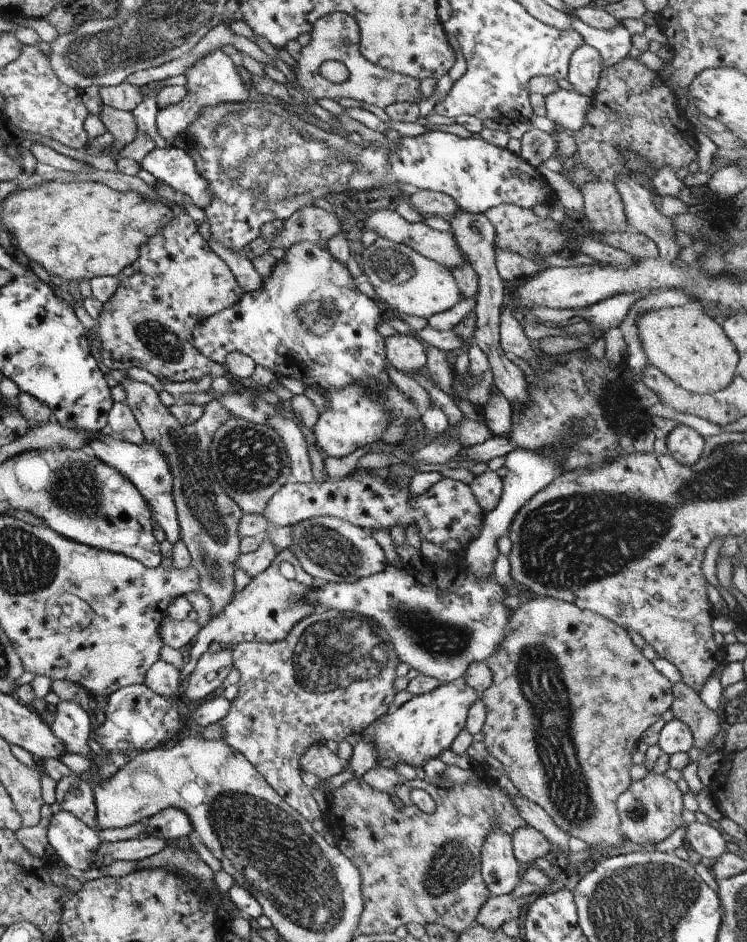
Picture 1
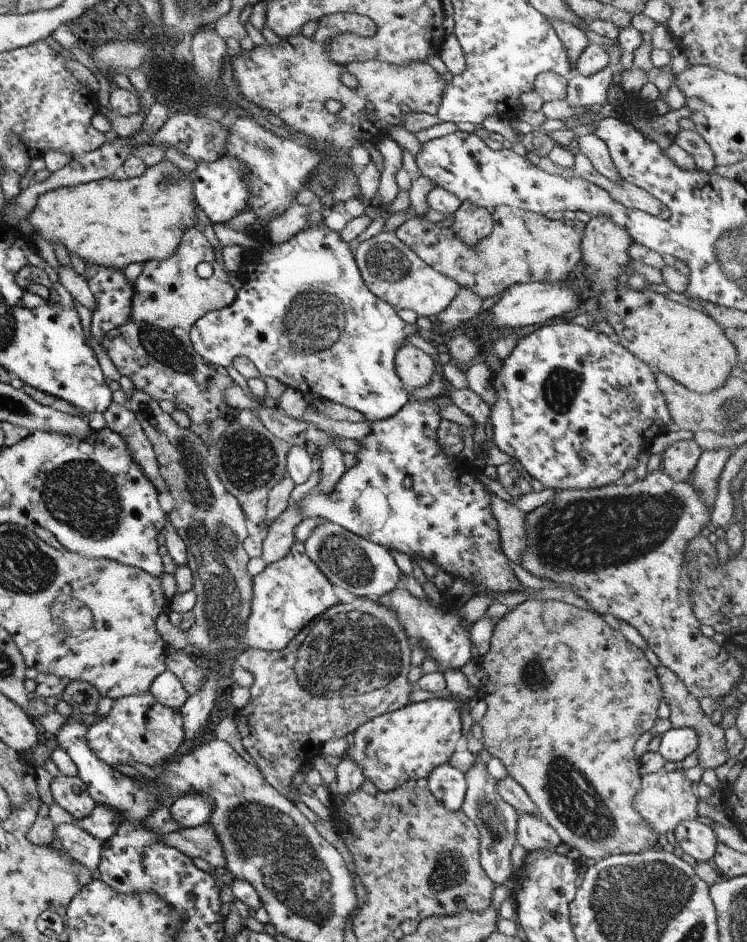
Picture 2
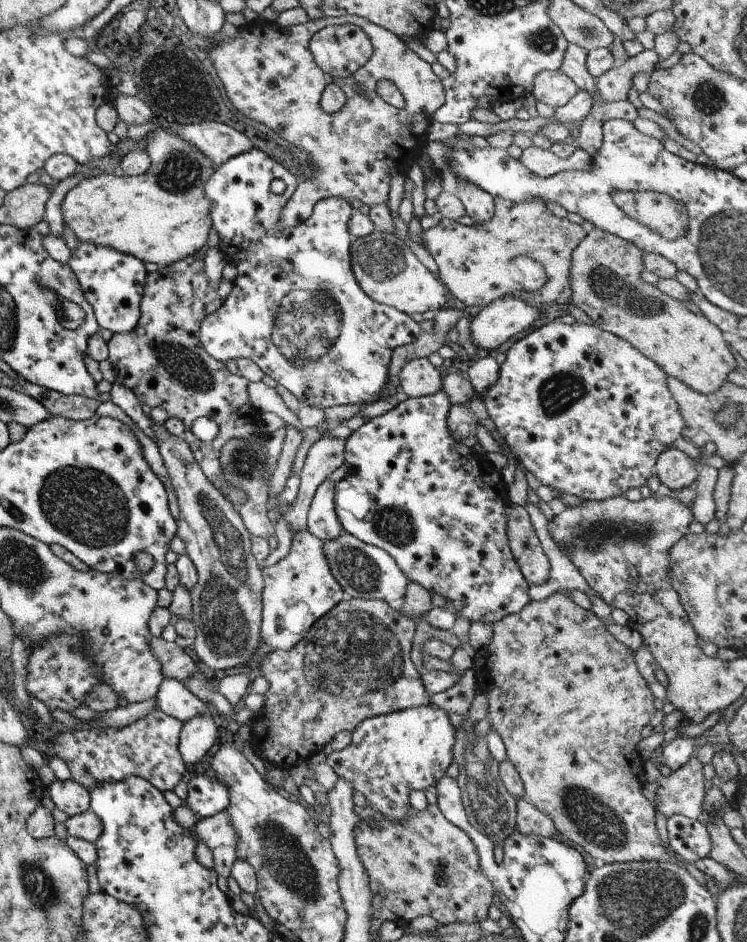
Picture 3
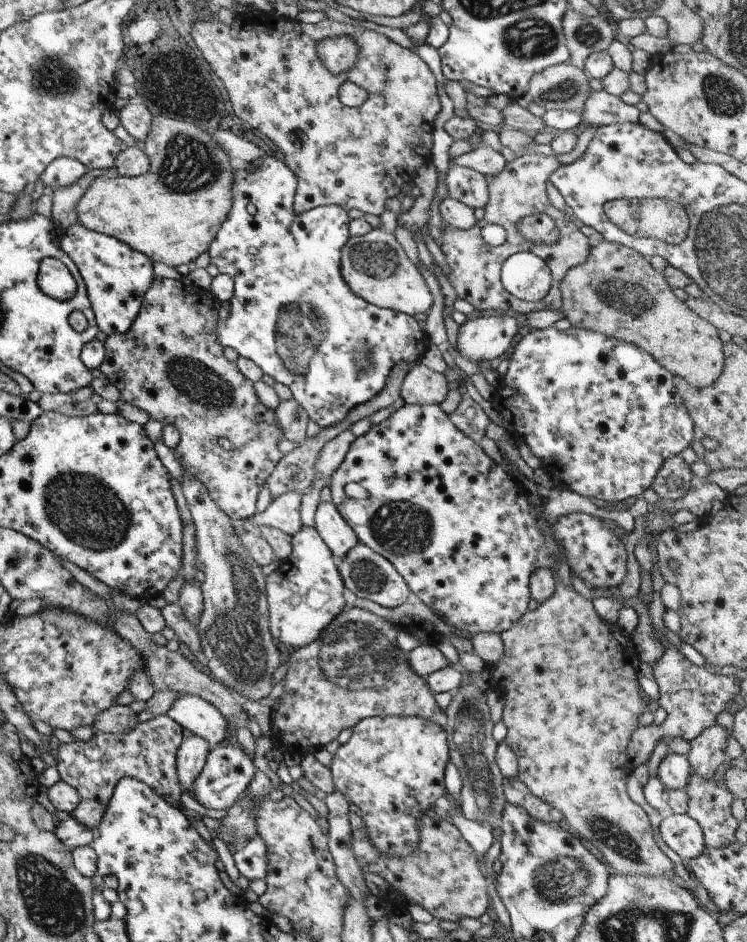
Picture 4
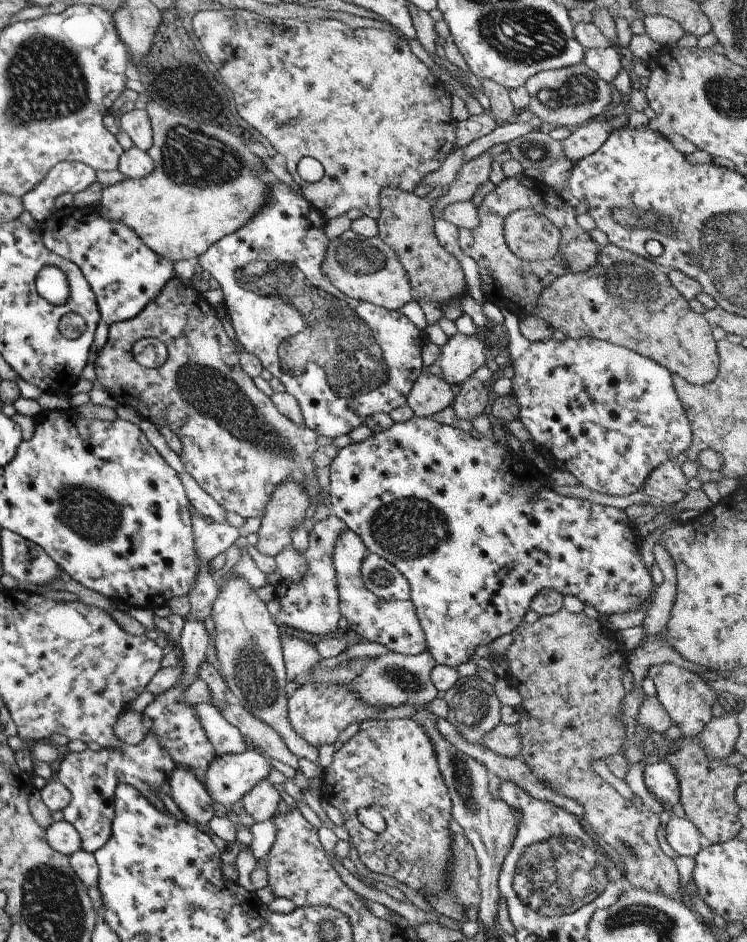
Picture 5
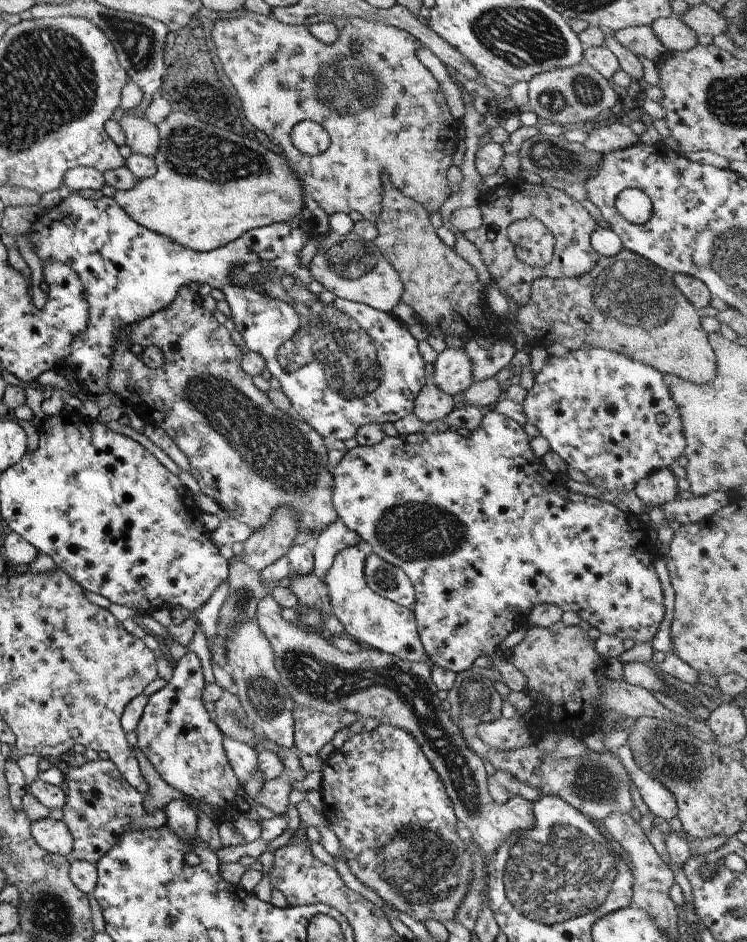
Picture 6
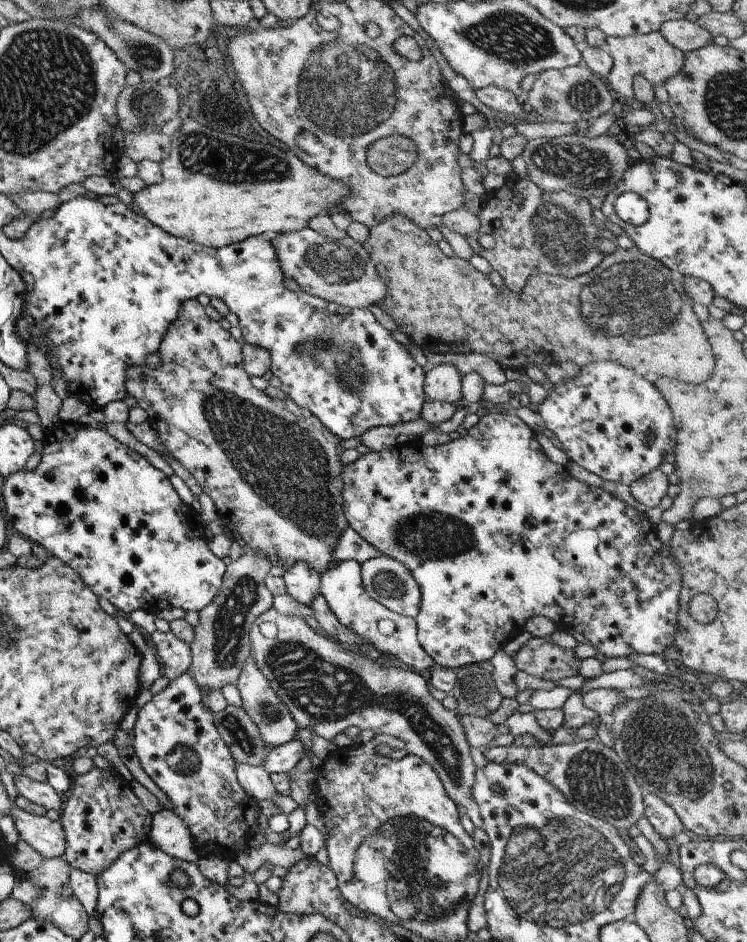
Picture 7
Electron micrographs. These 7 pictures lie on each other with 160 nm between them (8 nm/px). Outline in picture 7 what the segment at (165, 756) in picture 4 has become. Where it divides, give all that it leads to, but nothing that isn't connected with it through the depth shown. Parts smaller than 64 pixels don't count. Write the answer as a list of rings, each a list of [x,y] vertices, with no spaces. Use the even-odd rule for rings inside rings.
[[[98,769],[77,775],[70,782],[62,801],[58,821],[64,832],[63,860],[71,869],[79,869],[96,877],[126,850],[147,842],[150,815],[130,790],[127,776],[119,770]]]

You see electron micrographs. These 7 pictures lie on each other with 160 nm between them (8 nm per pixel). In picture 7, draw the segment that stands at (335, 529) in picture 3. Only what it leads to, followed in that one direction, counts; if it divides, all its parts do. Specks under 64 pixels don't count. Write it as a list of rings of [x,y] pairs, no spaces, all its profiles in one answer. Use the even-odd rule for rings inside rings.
[[[338,561],[334,567],[319,574],[319,578],[319,594],[325,599],[327,608],[344,627],[358,634],[367,646],[399,658],[405,666],[411,666],[422,675],[434,667],[434,662],[417,642],[415,619],[394,613],[369,598],[360,579],[360,564],[357,561]]]

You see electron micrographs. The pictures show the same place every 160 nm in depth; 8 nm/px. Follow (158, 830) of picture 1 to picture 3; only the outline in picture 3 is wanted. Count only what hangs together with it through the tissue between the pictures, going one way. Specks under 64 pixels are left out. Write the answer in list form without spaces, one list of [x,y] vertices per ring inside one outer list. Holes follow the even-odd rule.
[[[207,773],[197,774],[186,782],[186,798],[182,805],[194,814],[207,818],[226,810],[228,790],[226,784]]]

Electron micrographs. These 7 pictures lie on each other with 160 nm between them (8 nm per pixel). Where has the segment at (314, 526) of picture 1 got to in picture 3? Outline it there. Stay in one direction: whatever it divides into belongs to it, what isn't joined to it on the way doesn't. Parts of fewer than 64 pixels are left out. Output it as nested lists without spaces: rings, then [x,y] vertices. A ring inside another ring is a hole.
[[[342,532],[336,539],[324,542],[324,555],[329,570],[345,597],[351,599],[377,599],[391,602],[403,598],[407,577],[398,569],[395,561],[379,547],[361,542],[349,533]]]

